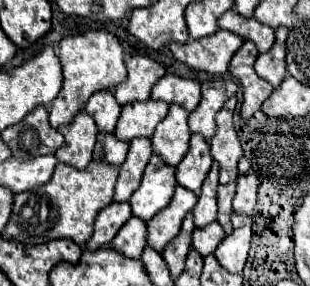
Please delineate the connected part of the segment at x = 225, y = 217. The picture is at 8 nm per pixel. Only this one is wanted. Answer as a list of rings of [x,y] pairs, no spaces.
[[[229,183],[229,185],[219,185],[219,191],[217,191],[217,203],[219,203],[219,217],[217,221],[221,223],[223,231],[229,235],[231,233],[231,201],[233,201],[233,195],[235,195],[235,183]]]

